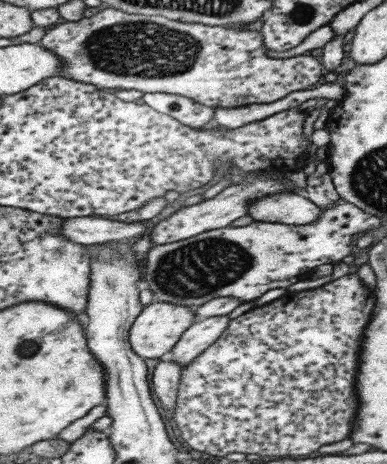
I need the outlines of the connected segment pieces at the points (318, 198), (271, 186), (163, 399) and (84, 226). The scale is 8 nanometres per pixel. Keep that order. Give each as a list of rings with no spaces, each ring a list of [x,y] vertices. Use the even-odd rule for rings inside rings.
[[[319,160],[315,162],[315,170],[309,176],[305,176],[305,184],[307,184],[305,188],[307,200],[321,210],[331,208],[339,200],[339,194],[335,192],[331,176],[327,172],[327,166],[323,166]]]
[[[245,172],[245,174],[243,174],[243,182],[241,182],[239,186],[227,186],[227,188],[221,190],[217,196],[213,196],[213,198],[209,198],[209,200],[203,200],[203,202],[199,202],[199,204],[193,204],[193,206],[179,208],[177,212],[173,212],[171,216],[167,216],[165,220],[157,222],[157,224],[151,228],[151,232],[149,232],[151,244],[153,244],[153,246],[171,244],[171,242],[179,242],[179,240],[197,236],[197,234],[207,232],[207,230],[227,228],[235,218],[241,218],[243,214],[247,214],[247,204],[249,204],[251,200],[255,200],[255,198],[261,196],[261,194],[273,194],[273,192],[285,192],[285,190],[283,190],[283,184],[281,184],[281,182],[275,182],[275,180],[267,180],[267,178],[257,178],[255,174]]]
[[[165,358],[155,366],[155,372],[151,374],[153,396],[163,406],[163,410],[167,410],[169,414],[173,414],[173,410],[177,406],[179,378],[181,378],[181,366],[177,366],[175,362],[169,362]]]
[[[73,216],[73,218],[61,218],[59,234],[79,246],[93,246],[99,242],[121,240],[143,234],[143,228],[145,226],[141,224],[107,220],[107,216]]]

